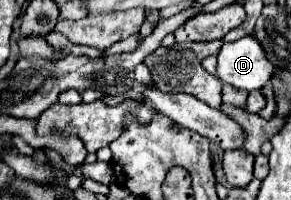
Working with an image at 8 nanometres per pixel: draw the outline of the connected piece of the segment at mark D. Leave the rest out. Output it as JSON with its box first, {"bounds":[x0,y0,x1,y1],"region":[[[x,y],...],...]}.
{"bounds":[216,35,274,91],"region":[[[248,35],[232,43],[224,43],[218,53],[216,77],[222,83],[244,91],[262,89],[272,77],[274,65],[266,59],[260,43]]]}

